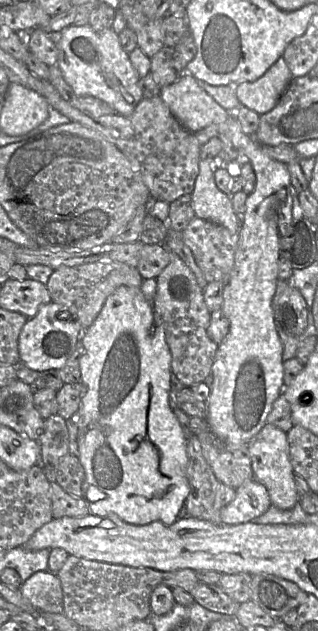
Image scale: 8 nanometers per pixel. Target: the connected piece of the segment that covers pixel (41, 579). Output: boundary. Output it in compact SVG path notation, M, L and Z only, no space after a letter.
M49 570L38 571L22 582L22 595L39 611L63 612L63 592L61 582Z

